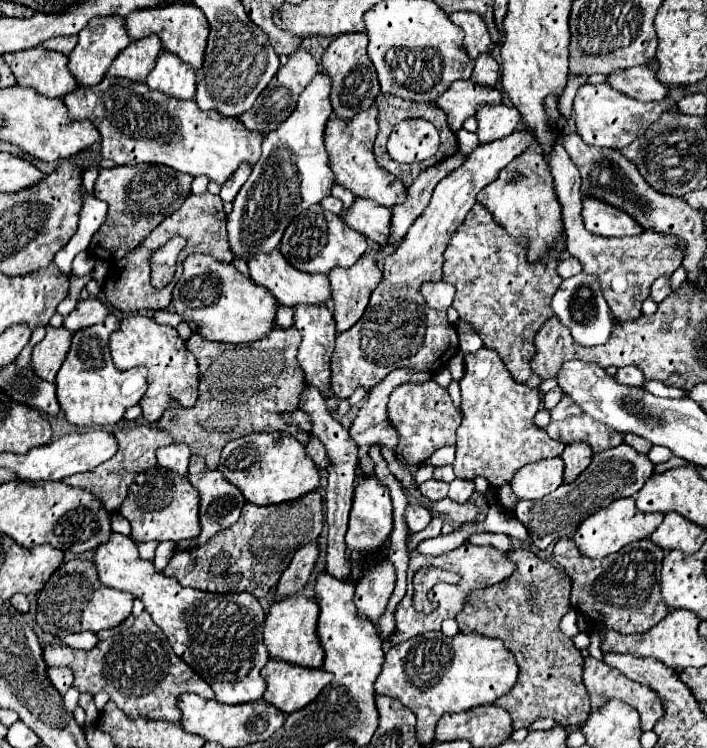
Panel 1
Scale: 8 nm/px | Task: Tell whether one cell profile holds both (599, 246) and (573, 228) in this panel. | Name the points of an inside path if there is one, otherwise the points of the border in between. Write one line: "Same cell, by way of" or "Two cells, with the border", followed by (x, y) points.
Same cell, by way of (586, 241)

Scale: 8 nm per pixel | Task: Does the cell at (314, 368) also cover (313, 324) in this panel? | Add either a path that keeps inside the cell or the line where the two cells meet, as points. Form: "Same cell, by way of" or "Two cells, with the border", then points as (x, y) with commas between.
Same cell, by way of (309, 347)

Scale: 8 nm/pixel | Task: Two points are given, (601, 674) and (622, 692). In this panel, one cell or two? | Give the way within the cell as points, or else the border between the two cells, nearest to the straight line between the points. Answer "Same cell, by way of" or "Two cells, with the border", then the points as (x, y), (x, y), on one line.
Same cell, by way of (601, 683)

